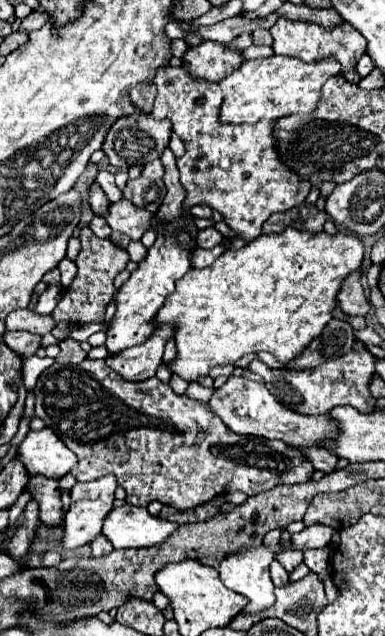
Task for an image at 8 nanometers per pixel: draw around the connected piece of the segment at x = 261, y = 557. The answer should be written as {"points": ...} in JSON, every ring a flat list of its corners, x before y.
{"points":[[258,545,258,547,242,547,234,553,230,553,228,557,222,559,220,563,220,579,226,587,230,587,232,591,244,595,250,599,250,603,246,605,244,611,248,613,258,613,262,609,268,609,270,605,274,605,274,583,270,579,270,563,276,559,278,553,282,553,284,549,288,547,282,547,282,545,276,545,276,547,266,547,266,545]]}

